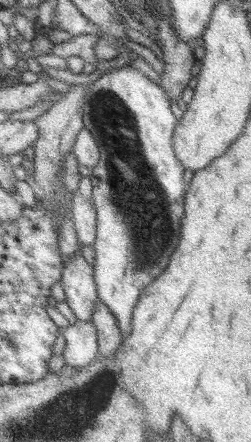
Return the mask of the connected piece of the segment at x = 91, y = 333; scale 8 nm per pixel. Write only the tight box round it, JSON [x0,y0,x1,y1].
[59,321,98,368]

